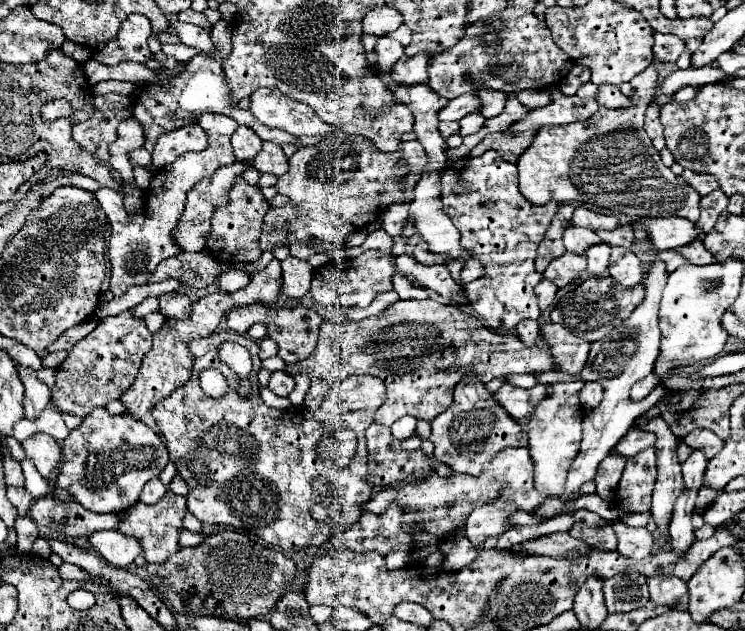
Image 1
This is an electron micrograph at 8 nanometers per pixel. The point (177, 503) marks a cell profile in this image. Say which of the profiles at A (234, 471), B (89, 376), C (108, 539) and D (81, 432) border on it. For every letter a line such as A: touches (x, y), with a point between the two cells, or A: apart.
A: touches (186, 503)
B: apart
C: touches (131, 537)
D: touches (128, 506)

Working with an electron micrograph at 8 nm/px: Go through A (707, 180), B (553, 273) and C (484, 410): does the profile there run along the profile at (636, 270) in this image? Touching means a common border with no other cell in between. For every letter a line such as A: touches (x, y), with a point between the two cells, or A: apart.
A: apart
B: apart
C: apart

